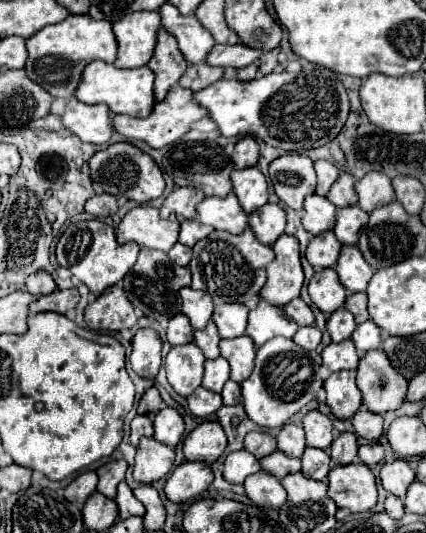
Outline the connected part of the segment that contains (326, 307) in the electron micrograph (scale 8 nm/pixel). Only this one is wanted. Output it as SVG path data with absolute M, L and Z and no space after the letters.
M317 269L309 281L309 295L315 307L325 315L331 315L343 305L347 291L343 293L343 285L339 283L335 269Z

